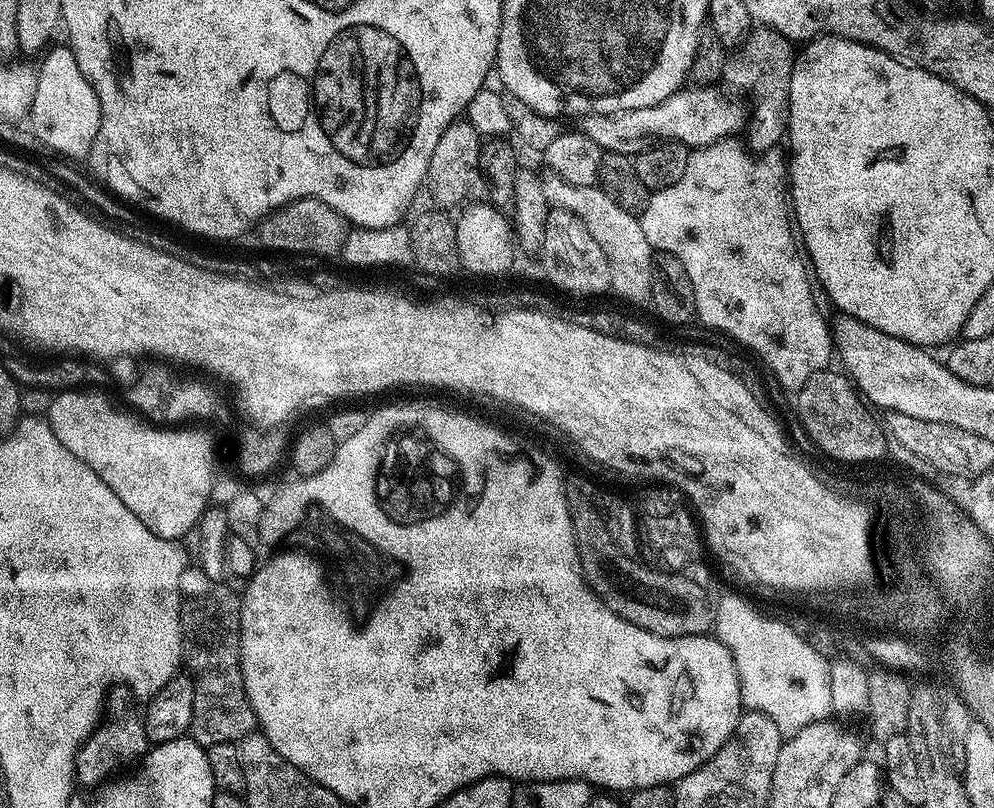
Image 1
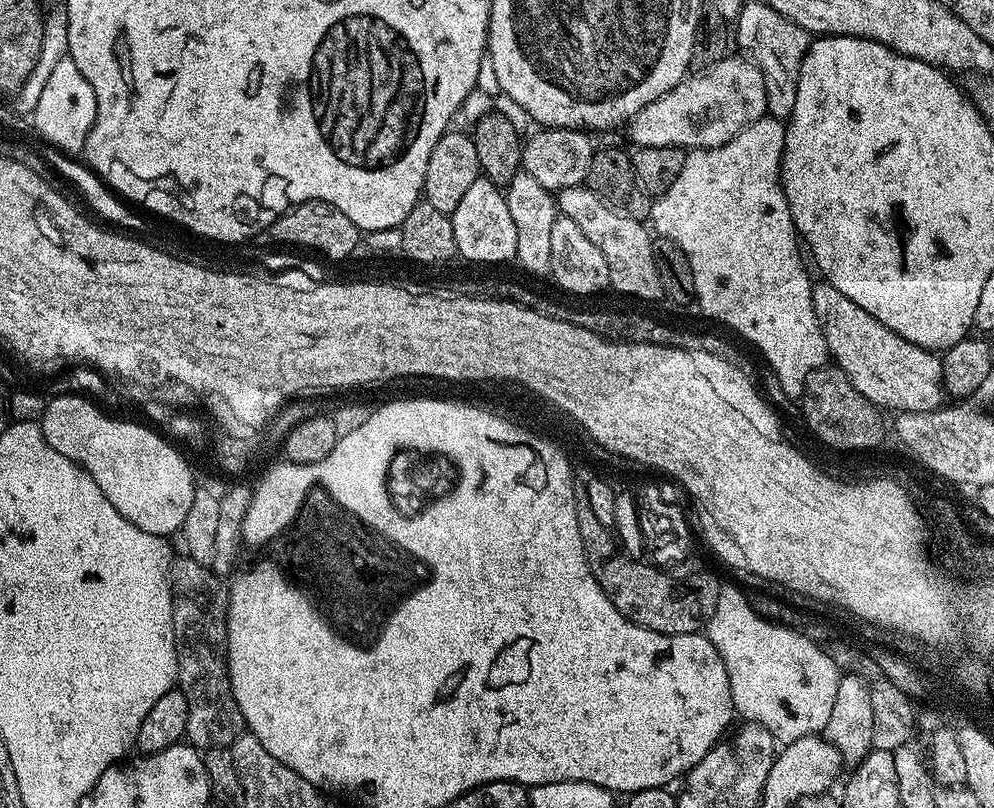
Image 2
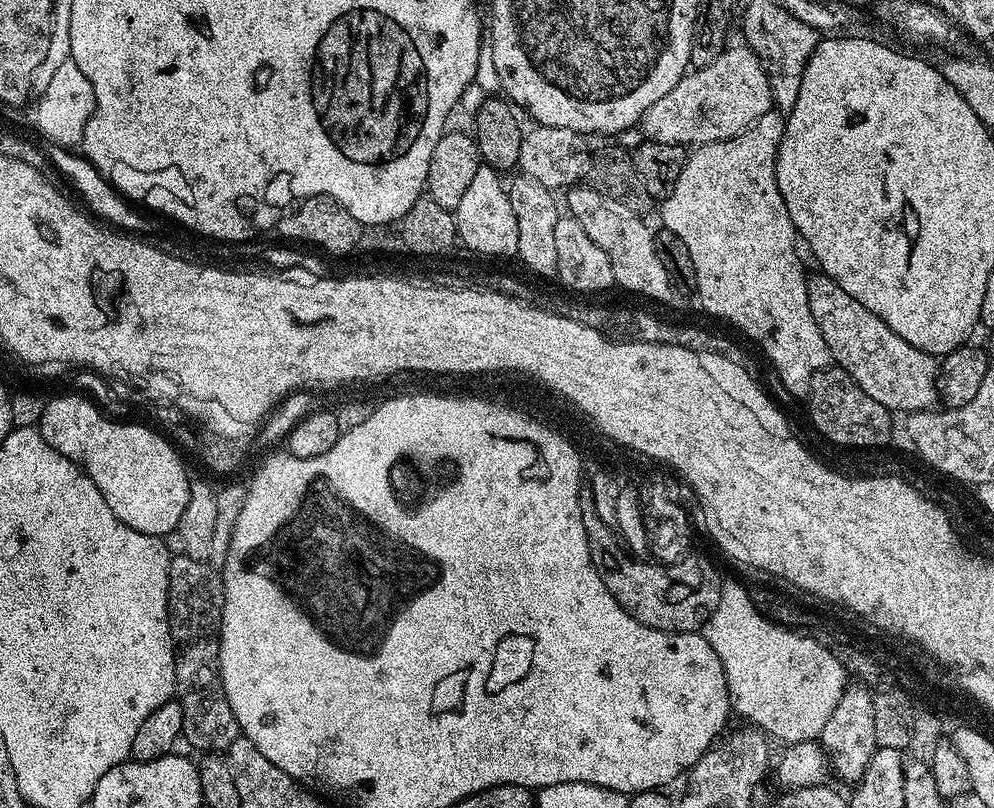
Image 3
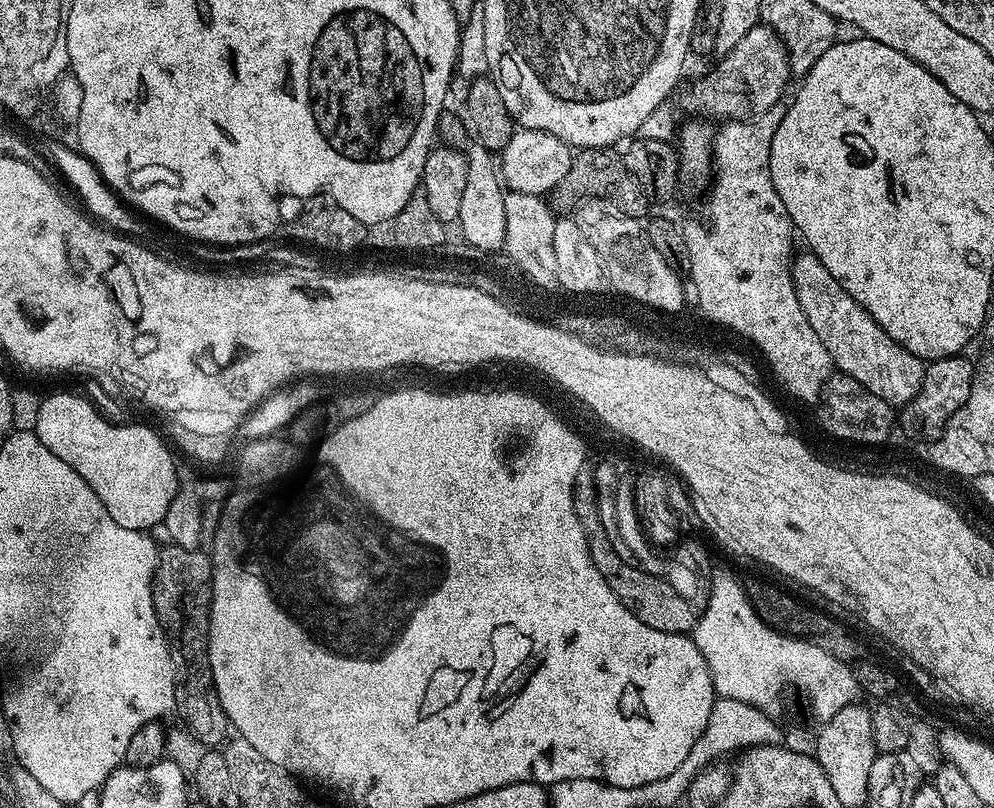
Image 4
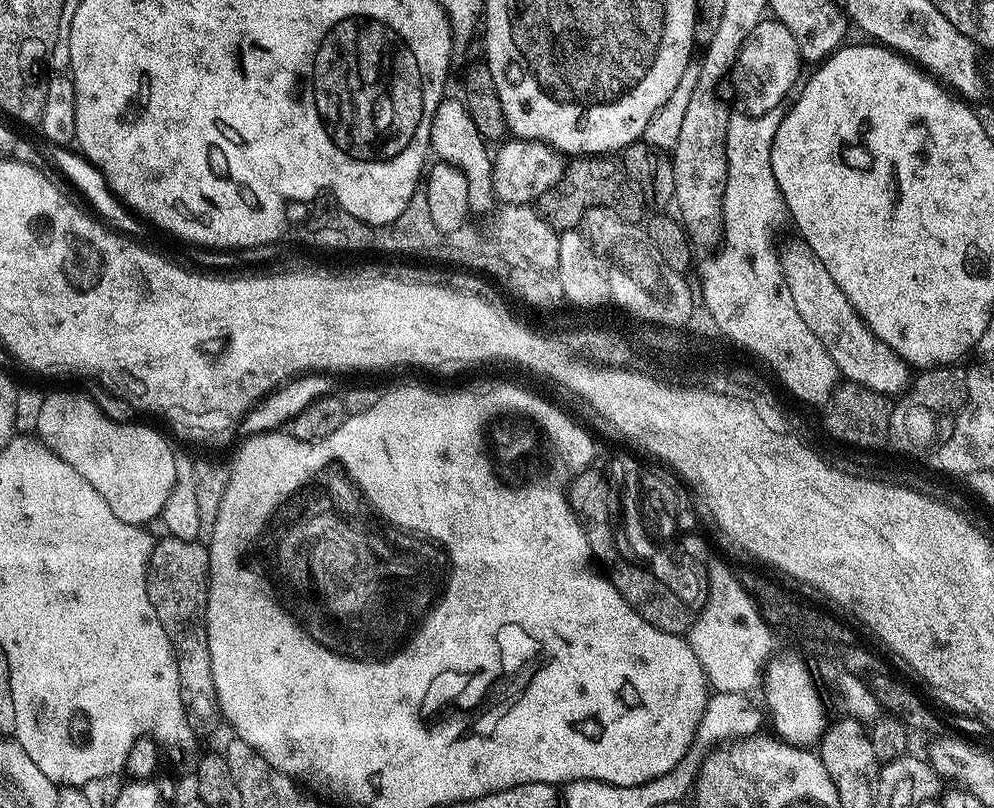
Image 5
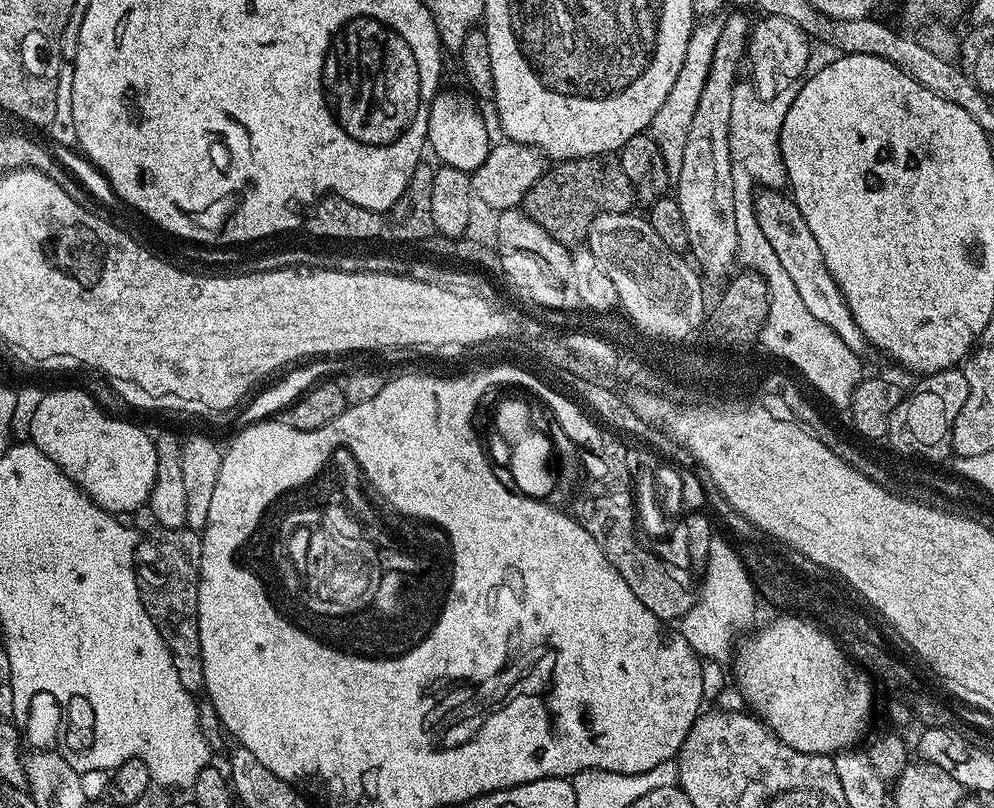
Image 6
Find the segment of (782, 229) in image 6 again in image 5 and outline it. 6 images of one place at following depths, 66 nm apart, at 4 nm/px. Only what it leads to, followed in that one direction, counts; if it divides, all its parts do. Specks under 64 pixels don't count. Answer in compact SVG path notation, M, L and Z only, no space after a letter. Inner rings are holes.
M801 238L786 241L778 255L780 269L786 278L786 286L790 286L790 298L794 298L798 314L802 314L806 324L827 345L843 379L879 391L889 398L903 393L910 384L910 365L865 326L850 298L846 298L838 282L830 278L830 270L822 266L822 258L818 258L818 254L814 254L814 250Z

